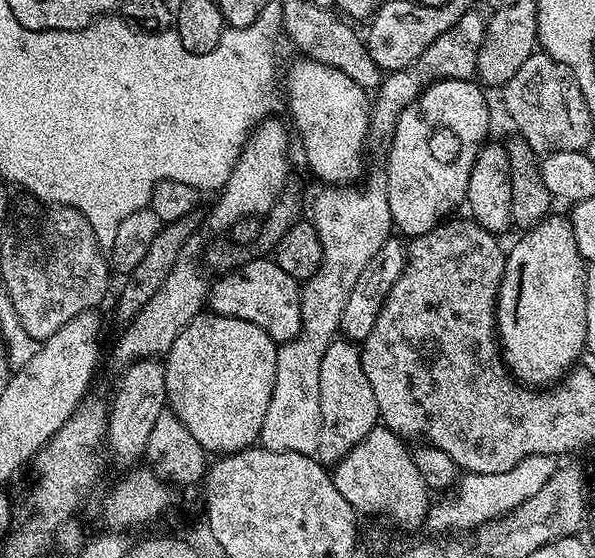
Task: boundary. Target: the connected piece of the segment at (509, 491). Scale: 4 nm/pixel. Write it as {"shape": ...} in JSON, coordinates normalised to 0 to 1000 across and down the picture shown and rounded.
{"shape":[[[891,817],[869,828],[869,835],[862,835],[862,842],[849,842],[842,849],[795,846],[780,851],[763,884],[763,887],[766,885],[766,928],[775,937],[785,939],[778,943],[797,943],[840,921],[861,918],[864,910],[876,907],[876,900],[896,892],[896,885],[903,885],[903,878],[918,875],[928,866],[929,855],[934,851],[933,832],[936,832],[936,824],[931,817]]]}

